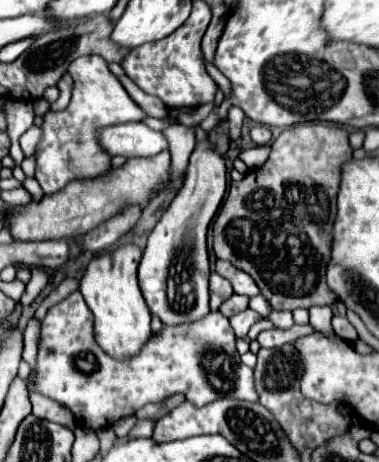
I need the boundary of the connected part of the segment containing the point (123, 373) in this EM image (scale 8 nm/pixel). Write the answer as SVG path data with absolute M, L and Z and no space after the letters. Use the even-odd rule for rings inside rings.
M78 291L52 305L42 321L42 339L36 359L34 389L68 407L74 413L78 425L84 425L88 429L108 427L122 417L134 415L146 403L162 401L174 393L184 393L186 399L198 407L220 397L258 401L252 369L240 363L234 331L230 331L228 319L218 311L208 313L206 319L202 319L202 323L188 323L186 327L162 327L158 335L152 335L152 341L142 349L142 355L138 355L138 359L130 359L130 363L118 363L116 359L110 359L98 347L98 343L94 343L92 321L94 317L90 315L90 309L86 307L82 293Z

